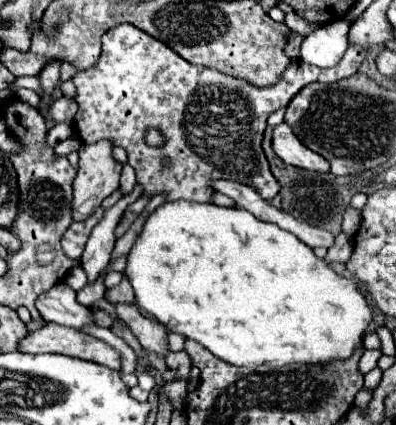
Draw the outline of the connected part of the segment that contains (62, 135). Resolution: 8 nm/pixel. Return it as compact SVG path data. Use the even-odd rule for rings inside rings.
M69 123L55 125L53 129L49 129L49 131L47 131L45 145L49 145L49 147L53 147L53 149L55 149L59 143L63 143L65 139L69 139L69 137L71 137L71 133L73 133L73 125L69 125Z

